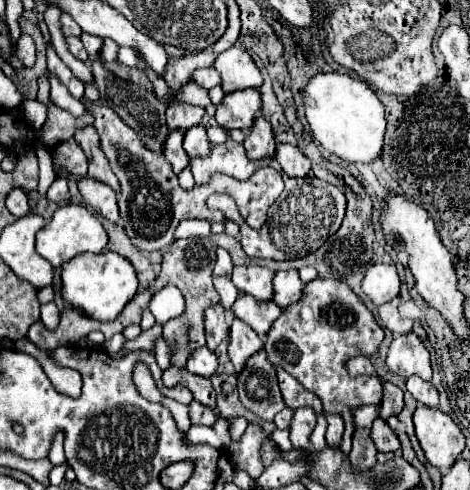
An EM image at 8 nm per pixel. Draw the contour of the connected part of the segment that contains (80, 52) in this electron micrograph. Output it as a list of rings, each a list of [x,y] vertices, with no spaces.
[[[68,37],[66,41],[68,41],[68,47],[74,53],[74,57],[78,57],[80,61],[88,59],[88,53],[86,53],[86,49],[84,49],[84,45],[82,45],[82,41],[78,37]]]

